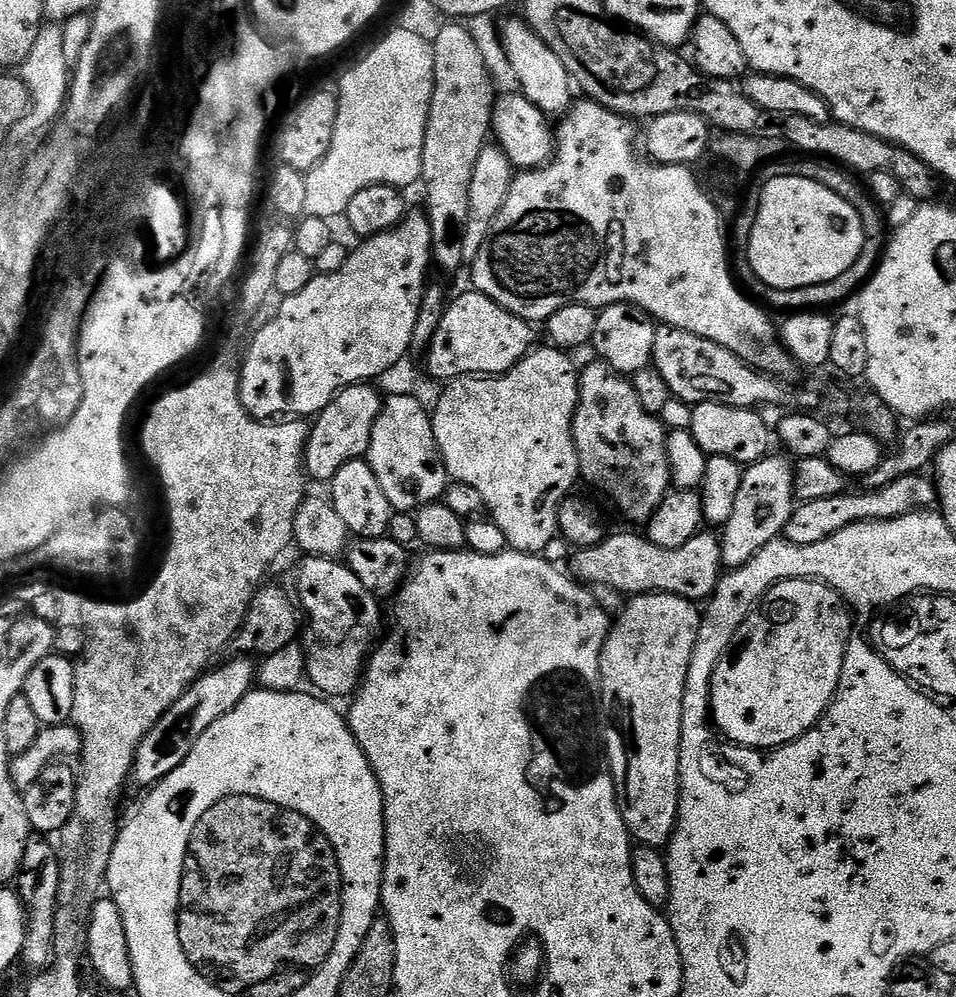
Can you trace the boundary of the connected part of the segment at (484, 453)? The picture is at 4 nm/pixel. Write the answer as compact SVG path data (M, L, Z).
M551 346L537 347L528 353L524 359L519 360L514 367L502 376L490 376L481 378L479 376L460 376L457 380L447 381L443 385L444 393L440 396L440 401L436 404L436 409L431 409L432 429L436 445L440 451L440 457L444 459L444 465L448 468L448 475L453 481L465 484L468 488L473 488L480 495L482 503L488 507L488 512L492 515L492 520L496 523L496 528L508 539L507 547L514 552L527 552L529 554L542 554L550 542L557 539L558 527L557 516L560 512L561 504L569 499L571 490L580 480L580 463L578 454L574 446L574 434L572 433L572 423L576 407L580 401L580 372L572 365L573 357L567 352L562 352L558 348Z

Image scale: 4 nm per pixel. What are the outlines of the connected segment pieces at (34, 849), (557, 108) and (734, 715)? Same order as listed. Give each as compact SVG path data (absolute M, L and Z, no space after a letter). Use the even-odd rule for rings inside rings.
M29 839L26 854L22 858L21 873L18 877L18 895L24 901L24 914L26 917L26 931L19 963L29 968L29 973L43 972L52 958L54 946L54 914L56 913L56 899L60 885L61 859L57 849L47 844L47 839Z
M522 18L506 21L499 29L499 33L506 56L510 58L510 63L518 74L519 91L523 96L534 102L534 106L538 106L546 114L567 112L574 100L574 84L568 68L562 66L558 54L554 54L554 50L550 50L550 46L546 46L546 42L542 42L542 38L538 38L535 30Z
M786 580L774 585L765 594L763 600L753 608L752 613L742 622L742 626L734 634L730 646L724 651L718 666L714 670L710 693L710 716L714 721L715 727L731 743L742 748L754 748L757 750L775 750L782 747L783 744L789 744L806 735L810 729L815 728L820 723L821 718L824 716L824 711L832 705L832 699L836 696L836 687L840 681L842 666L848 649L848 639L852 637L853 623L853 617L850 615L849 609L846 607L840 593L834 591L823 582L815 580Z

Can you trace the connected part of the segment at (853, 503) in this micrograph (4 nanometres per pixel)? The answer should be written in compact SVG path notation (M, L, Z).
M927 475L903 476L890 486L882 486L879 490L855 490L839 492L834 498L818 498L797 503L790 514L790 522L786 522L782 533L783 539L798 546L814 546L814 542L826 542L838 530L846 530L846 526L854 526L867 520L893 520L917 510L928 510L937 503L938 493L935 483L930 482Z

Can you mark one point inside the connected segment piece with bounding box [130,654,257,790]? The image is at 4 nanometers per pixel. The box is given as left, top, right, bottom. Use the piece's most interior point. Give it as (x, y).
(212, 696)

